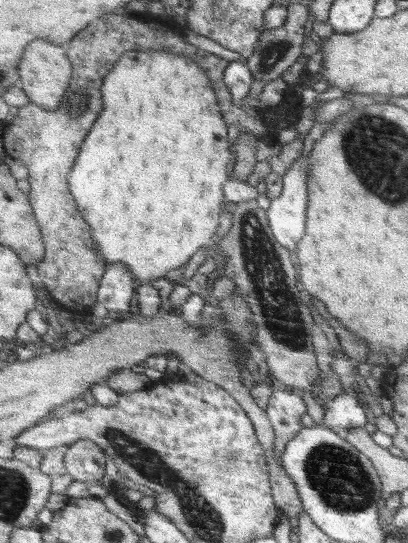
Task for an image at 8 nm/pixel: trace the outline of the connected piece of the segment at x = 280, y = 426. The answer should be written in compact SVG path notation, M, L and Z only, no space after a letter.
M274 385L265 413L268 414L275 433L273 451L275 455L283 457L285 442L291 440L295 432L299 432L304 427L301 416L307 415L307 405L303 401L302 393L295 389Z

